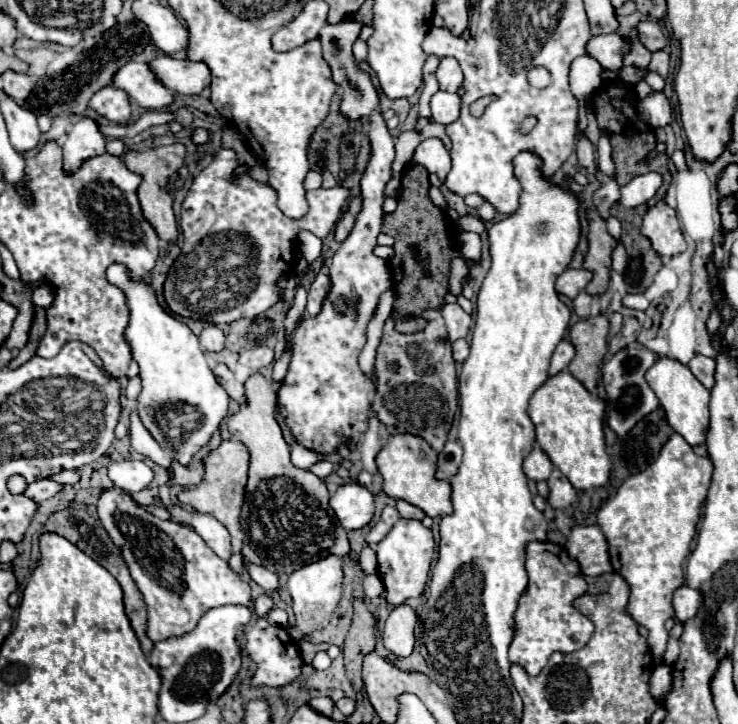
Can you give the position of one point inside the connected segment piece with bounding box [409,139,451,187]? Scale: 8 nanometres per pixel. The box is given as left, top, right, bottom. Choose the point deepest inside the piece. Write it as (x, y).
(431, 154)

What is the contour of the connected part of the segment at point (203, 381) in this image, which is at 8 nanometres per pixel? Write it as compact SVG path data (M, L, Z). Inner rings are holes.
M111 265L107 279L125 291L131 309L125 339L139 363L139 377L143 381L143 389L137 397L139 417L161 449L187 467L193 455L217 433L229 411L229 395L211 373L199 339L185 323L161 309L151 287L143 285L143 281L133 281L125 265Z

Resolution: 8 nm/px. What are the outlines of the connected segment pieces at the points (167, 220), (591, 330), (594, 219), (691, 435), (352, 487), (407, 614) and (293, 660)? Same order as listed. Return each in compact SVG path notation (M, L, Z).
M173 143L167 147L155 147L155 149L147 149L143 153L139 151L127 151L123 155L123 161L127 165L127 169L139 173L143 177L143 183L137 189L139 195L139 203L143 209L145 219L153 225L153 229L157 231L157 235L169 243L177 241L177 227L175 227L175 217L173 217L173 197L167 193L165 185L171 177L177 175L177 171L183 167L185 163L185 145L183 143Z
M605 315L577 321L569 329L569 339L577 349L573 361L569 363L569 373L577 381L581 381L589 393L593 393L597 387L599 367L609 349L607 333L609 333L609 319Z
M587 211L589 219L589 253L585 257L583 267L593 273L593 281L587 285L589 295L603 295L609 285L611 275L611 253L617 247L617 241L607 231L605 219L597 211Z
M657 357L655 365L645 373L645 379L653 393L657 395L661 407L667 413L667 423L689 443L689 445L703 445L705 435L709 429L709 389L705 389L689 367L677 363L675 359Z
M355 481L341 485L331 497L329 505L347 531L365 527L373 519L373 513L375 513L373 495L369 493L367 487Z
M399 605L387 617L383 627L383 645L395 657L409 657L415 647L415 623L417 615L409 605Z
M259 618L247 635L246 647L251 661L257 665L251 685L253 687L285 687L301 675L303 659L295 647L293 637L279 625L271 625L264 618Z

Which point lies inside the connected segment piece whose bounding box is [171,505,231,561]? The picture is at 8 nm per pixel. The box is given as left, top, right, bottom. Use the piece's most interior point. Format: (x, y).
(215, 535)

